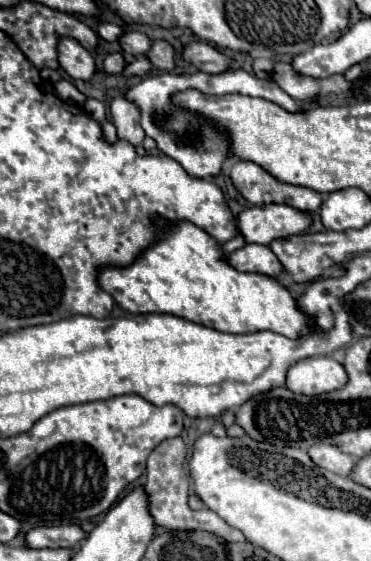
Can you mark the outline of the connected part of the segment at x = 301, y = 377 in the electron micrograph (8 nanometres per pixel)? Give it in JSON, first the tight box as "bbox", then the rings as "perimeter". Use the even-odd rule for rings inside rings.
{"bbox":[286,356,348,396],"perimeter":[[[314,356],[300,360],[298,364],[290,366],[286,374],[286,386],[296,394],[316,396],[326,394],[332,390],[342,388],[348,382],[348,376],[334,358],[328,356]]]}

